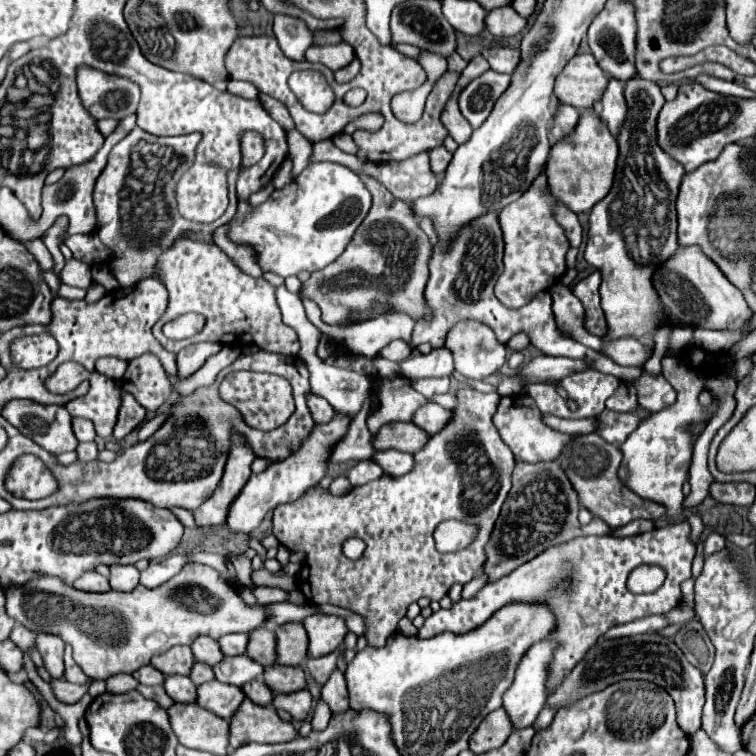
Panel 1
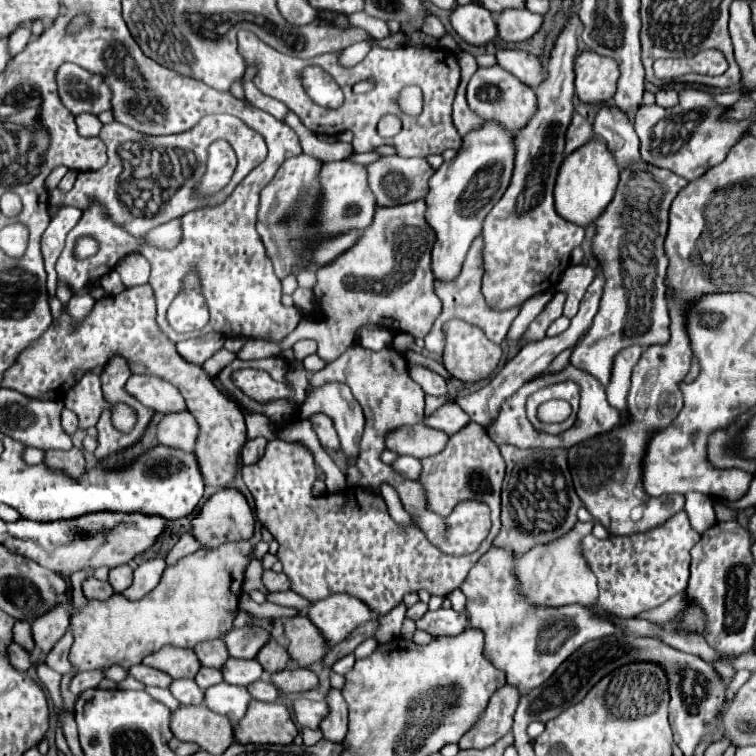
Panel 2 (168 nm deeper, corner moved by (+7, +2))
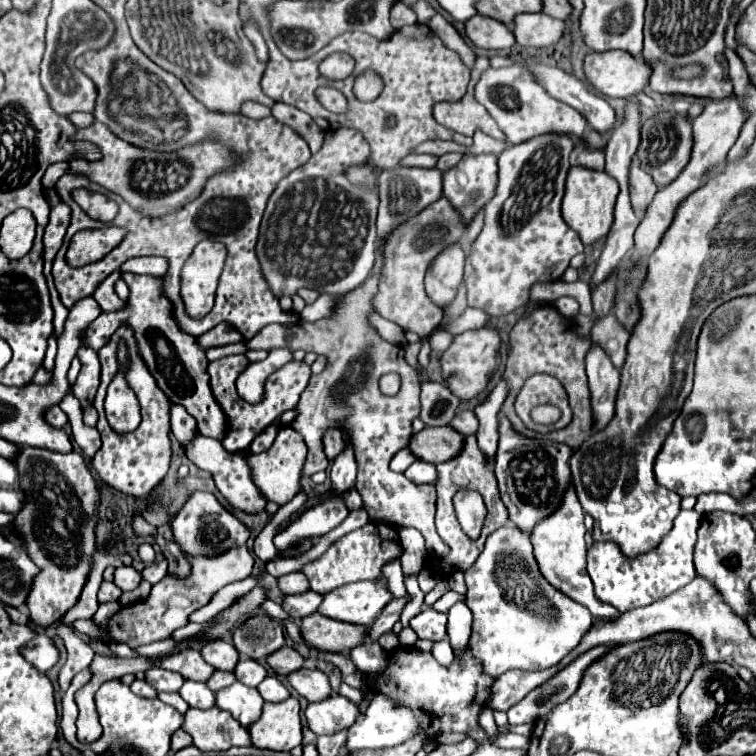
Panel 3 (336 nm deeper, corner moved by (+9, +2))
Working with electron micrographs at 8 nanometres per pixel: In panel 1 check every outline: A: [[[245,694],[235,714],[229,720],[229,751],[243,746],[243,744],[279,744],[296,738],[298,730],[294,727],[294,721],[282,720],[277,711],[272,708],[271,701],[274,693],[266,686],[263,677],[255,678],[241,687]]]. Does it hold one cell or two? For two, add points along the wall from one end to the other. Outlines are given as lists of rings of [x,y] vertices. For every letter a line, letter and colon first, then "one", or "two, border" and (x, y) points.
A: two, border (245, 698), (247, 697), (256, 704), (269, 706)

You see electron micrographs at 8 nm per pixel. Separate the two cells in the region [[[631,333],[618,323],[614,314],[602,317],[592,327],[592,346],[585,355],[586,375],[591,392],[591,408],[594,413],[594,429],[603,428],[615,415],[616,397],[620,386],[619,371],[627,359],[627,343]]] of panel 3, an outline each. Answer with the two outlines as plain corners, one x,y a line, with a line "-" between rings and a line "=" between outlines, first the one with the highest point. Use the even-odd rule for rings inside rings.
612,313
598,319
595,327
592,327
591,339
605,349
617,372
623,369
627,359
627,343
629,343
630,334
618,323
=
594,340
586,351
585,364
594,413
594,429
600,429
615,415
616,397
620,386
619,372
614,369
605,349

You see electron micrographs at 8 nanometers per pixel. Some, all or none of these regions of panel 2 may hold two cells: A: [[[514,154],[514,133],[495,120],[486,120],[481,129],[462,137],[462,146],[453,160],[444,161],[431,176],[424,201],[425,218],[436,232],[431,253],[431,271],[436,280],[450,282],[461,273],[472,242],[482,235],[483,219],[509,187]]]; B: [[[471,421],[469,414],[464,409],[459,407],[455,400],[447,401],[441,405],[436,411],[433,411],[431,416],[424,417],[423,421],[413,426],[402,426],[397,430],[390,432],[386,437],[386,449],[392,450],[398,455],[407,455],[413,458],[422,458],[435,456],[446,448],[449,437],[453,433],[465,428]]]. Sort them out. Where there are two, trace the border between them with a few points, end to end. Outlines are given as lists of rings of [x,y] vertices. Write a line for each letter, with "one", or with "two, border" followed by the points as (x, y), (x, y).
A: one
B: two, border (421, 421), (431, 427), (444, 431), (449, 436)

